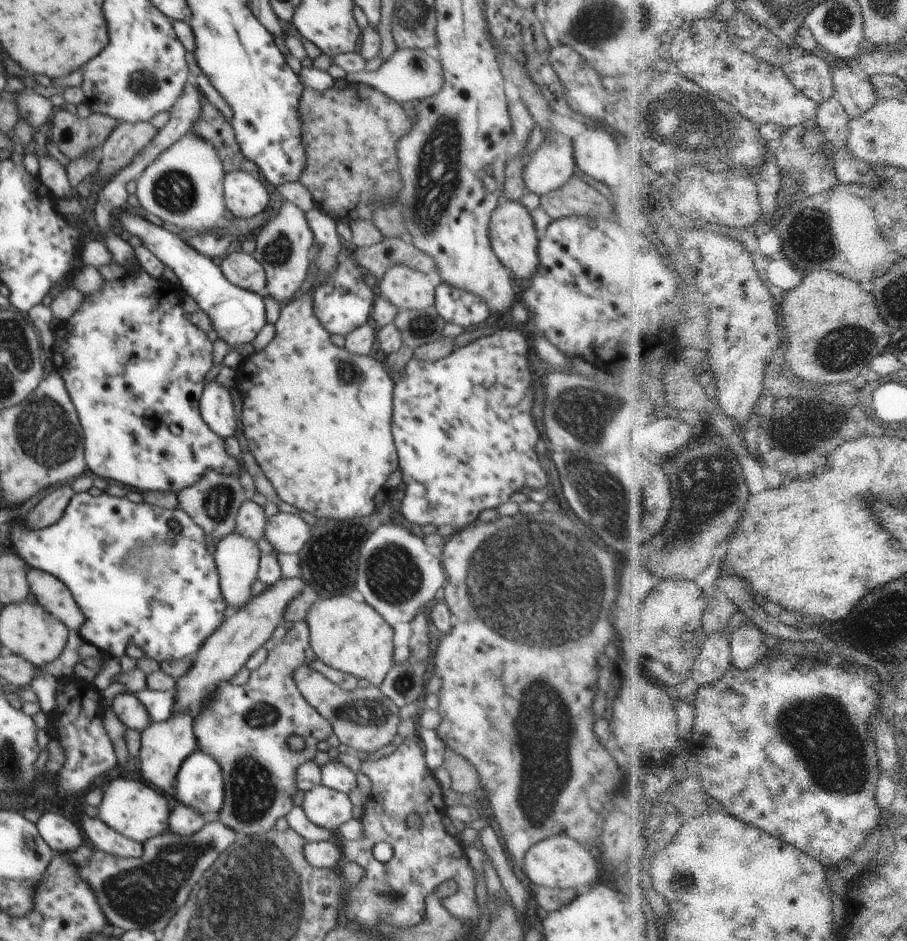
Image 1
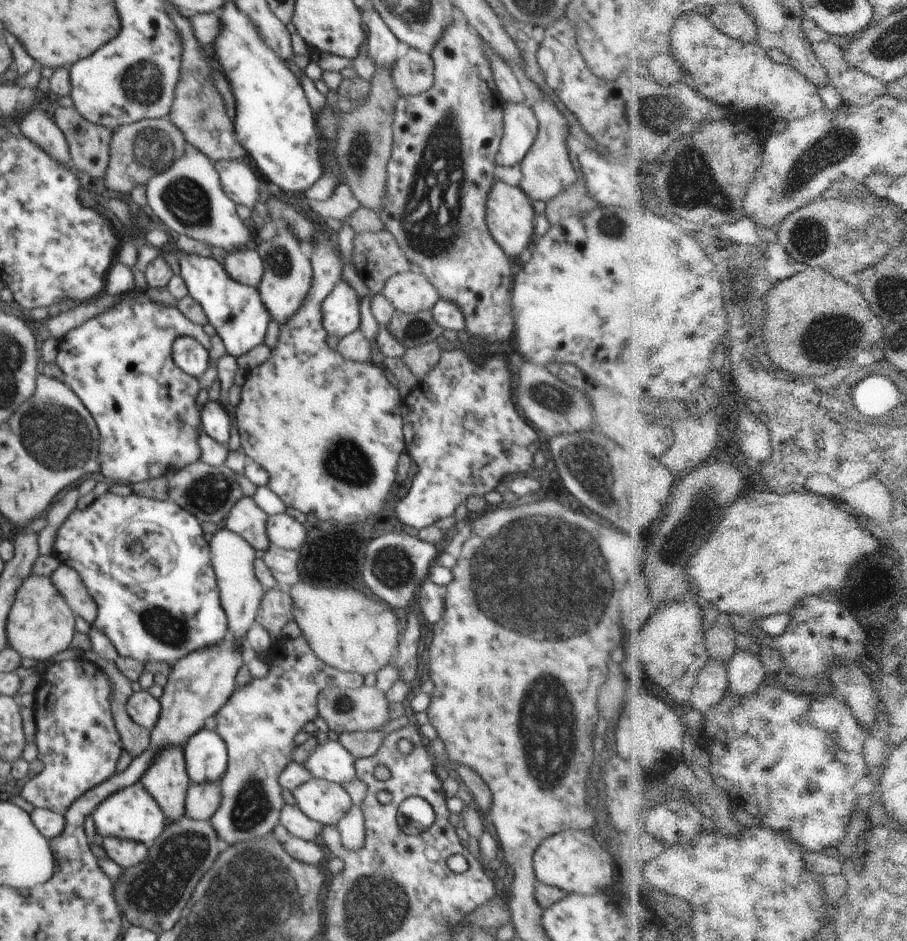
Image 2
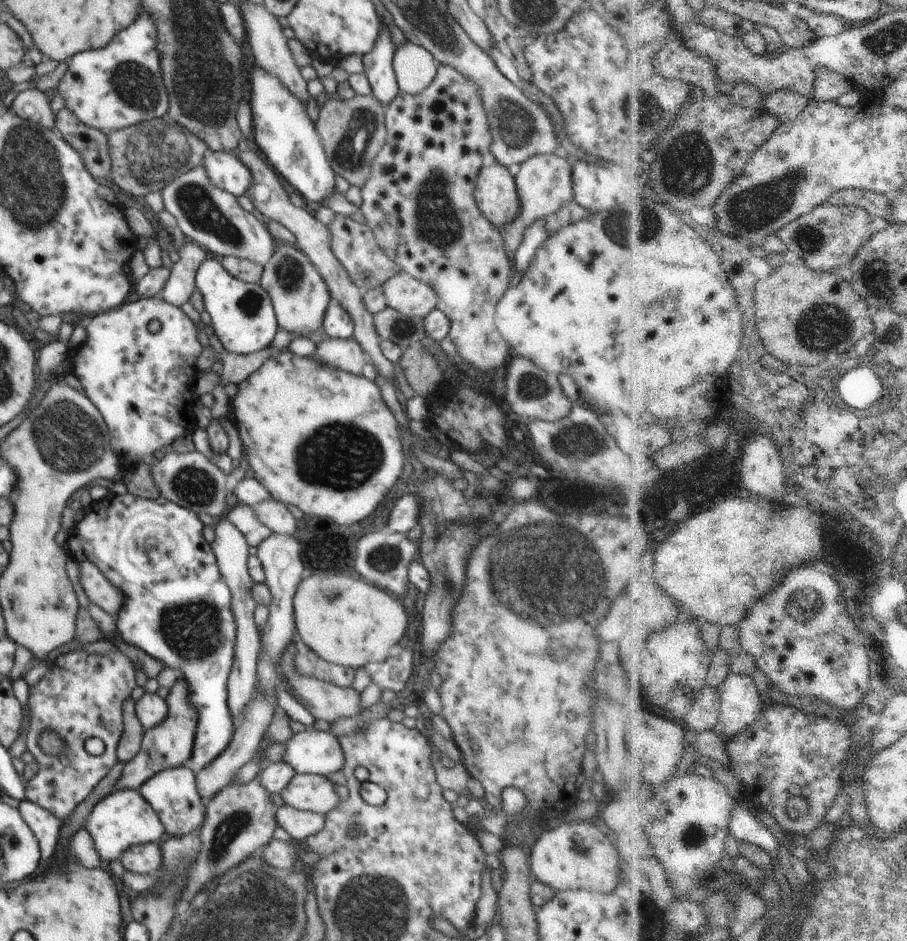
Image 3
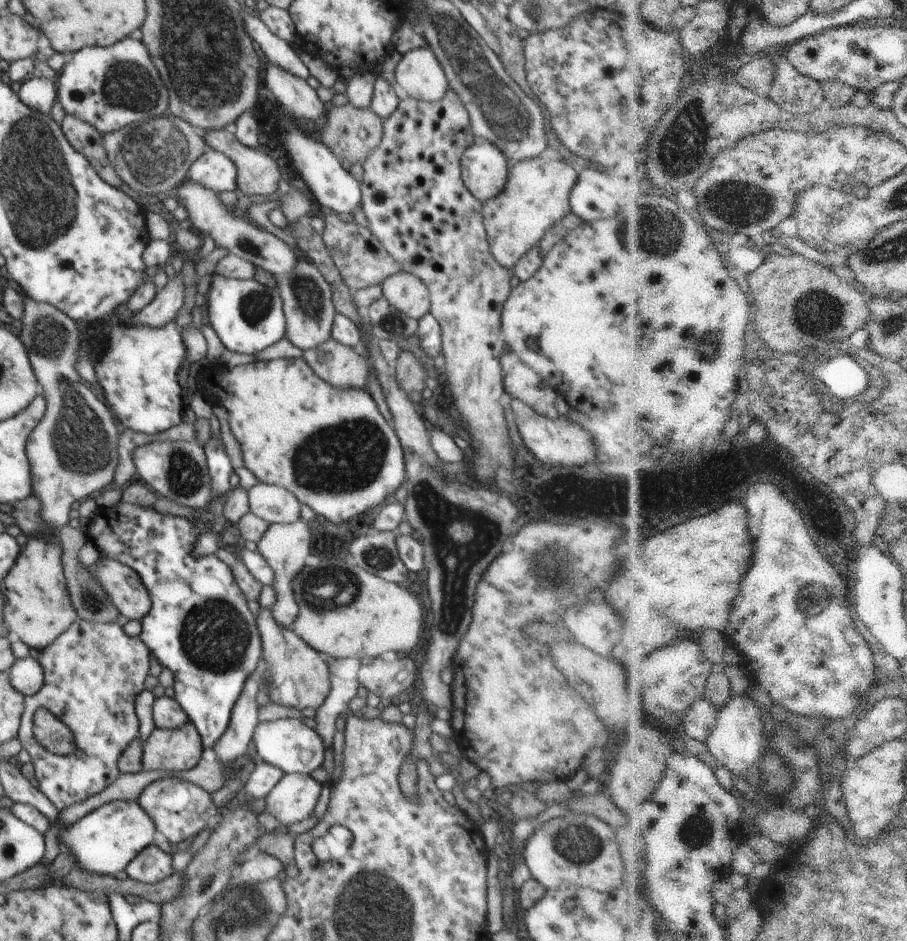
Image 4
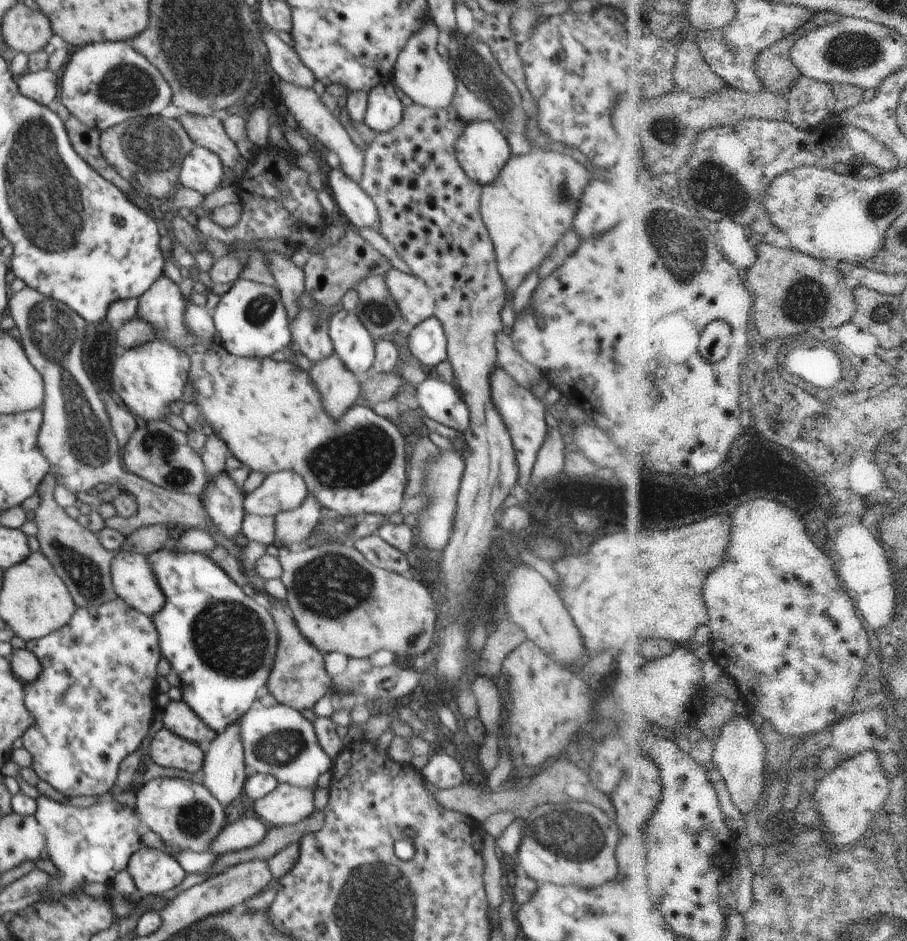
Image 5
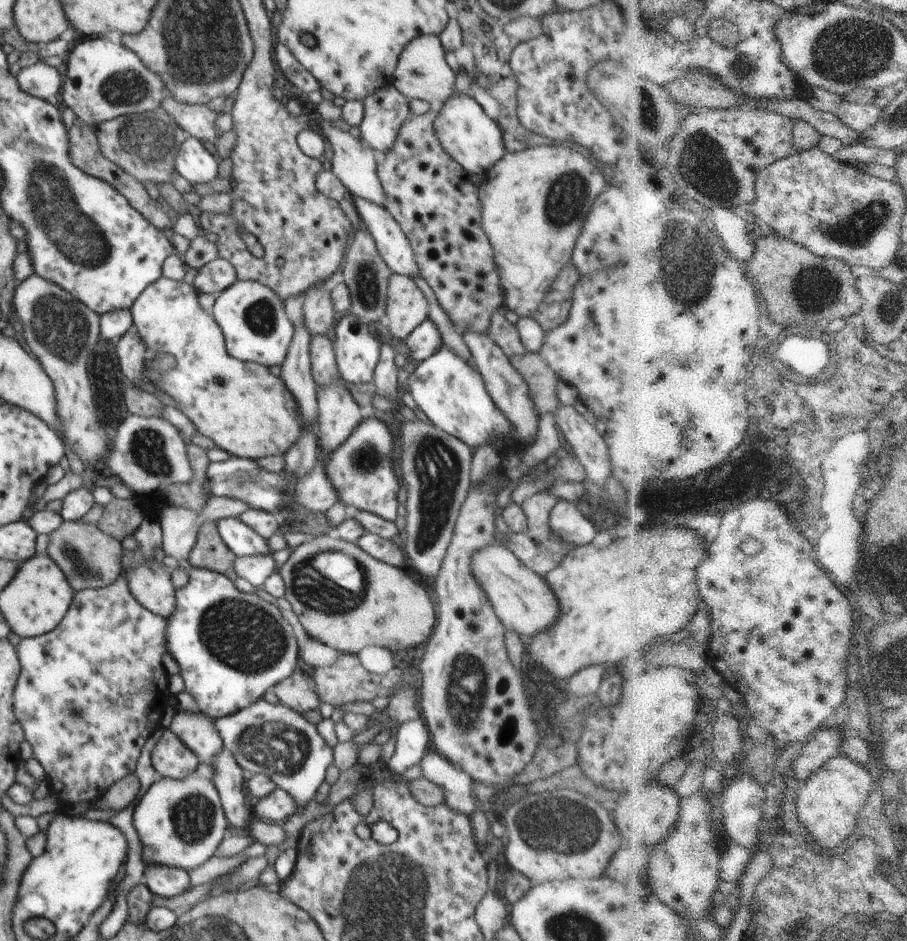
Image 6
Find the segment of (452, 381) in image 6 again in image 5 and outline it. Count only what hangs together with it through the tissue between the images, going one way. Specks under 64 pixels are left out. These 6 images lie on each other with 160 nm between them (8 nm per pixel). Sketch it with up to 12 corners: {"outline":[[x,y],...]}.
{"outline":[[429,372],[412,399],[463,434],[470,410],[454,383]]}

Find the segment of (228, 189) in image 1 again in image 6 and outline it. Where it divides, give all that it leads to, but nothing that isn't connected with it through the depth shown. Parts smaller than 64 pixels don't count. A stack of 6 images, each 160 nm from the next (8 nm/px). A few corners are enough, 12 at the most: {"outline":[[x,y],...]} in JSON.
{"outline":[[189,135],[174,157],[175,174],[192,184],[214,180],[218,165]]}

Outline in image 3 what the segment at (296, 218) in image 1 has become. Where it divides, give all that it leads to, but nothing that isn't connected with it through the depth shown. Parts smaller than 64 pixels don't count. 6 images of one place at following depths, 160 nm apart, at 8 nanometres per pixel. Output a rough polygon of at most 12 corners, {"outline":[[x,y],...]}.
{"outline":[[278,242],[259,285],[280,329],[323,325],[331,294],[313,262]]}

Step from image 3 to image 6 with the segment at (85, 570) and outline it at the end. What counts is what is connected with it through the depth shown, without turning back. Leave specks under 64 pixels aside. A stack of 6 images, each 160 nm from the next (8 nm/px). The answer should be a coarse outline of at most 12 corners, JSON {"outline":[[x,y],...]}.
{"outline":[[159,557],[126,572],[132,596],[165,619],[175,608],[171,571]]}

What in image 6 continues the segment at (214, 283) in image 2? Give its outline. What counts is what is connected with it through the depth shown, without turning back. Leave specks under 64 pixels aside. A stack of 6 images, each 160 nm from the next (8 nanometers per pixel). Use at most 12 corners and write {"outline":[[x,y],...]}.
{"outline":[[237,281],[210,310],[228,354],[281,366],[290,309],[258,281]]}

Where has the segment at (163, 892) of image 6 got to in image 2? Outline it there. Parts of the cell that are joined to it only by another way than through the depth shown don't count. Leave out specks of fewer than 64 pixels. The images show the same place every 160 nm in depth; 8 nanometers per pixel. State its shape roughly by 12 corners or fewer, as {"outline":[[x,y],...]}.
{"outline":[[104,837],[101,847],[122,869],[148,856],[144,843]]}

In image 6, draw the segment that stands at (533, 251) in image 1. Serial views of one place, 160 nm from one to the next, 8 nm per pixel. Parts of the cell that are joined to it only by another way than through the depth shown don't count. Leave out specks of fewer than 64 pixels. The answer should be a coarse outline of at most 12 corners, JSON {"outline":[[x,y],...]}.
{"outline":[[470,95],[435,120],[444,150],[469,174],[505,154],[503,132]]}

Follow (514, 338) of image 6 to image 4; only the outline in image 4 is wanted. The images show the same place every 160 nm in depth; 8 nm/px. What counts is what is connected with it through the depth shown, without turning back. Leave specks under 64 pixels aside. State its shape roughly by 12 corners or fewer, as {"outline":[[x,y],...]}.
{"outline":[[501,356],[505,391],[553,421],[555,387],[519,356]]}

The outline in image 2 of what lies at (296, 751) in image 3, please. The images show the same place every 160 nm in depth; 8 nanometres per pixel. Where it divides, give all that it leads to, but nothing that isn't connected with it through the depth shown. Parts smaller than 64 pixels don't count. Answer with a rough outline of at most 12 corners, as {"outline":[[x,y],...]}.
{"outline":[[324,738],[304,764],[316,779],[357,778],[355,758]]}

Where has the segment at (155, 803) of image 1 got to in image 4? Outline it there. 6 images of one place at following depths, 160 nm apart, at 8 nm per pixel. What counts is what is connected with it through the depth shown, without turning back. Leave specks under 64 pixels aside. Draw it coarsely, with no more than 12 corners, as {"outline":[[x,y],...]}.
{"outline":[[132,801],[62,832],[79,868],[116,876],[157,834]]}

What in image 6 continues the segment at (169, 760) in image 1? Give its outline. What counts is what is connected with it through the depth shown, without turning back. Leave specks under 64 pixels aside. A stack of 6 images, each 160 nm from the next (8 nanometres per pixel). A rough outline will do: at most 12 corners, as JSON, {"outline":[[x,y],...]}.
{"outline":[[162,777],[138,799],[145,864],[185,871],[229,830],[214,783]]}

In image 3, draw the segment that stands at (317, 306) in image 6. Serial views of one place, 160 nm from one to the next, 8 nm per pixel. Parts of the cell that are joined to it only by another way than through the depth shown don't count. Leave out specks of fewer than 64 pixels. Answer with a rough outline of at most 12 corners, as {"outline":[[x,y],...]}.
{"outline":[[348,215],[328,226],[332,252],[357,287],[401,272],[373,230]]}

